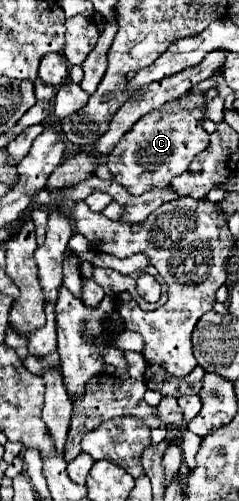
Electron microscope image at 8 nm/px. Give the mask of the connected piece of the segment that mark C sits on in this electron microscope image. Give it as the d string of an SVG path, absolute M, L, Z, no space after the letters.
M187 92L143 116L107 156L107 166L115 182L127 188L133 196L139 196L149 188L167 188L171 178L185 172L193 158L209 146L209 134L201 126L205 106L207 100L203 94Z

